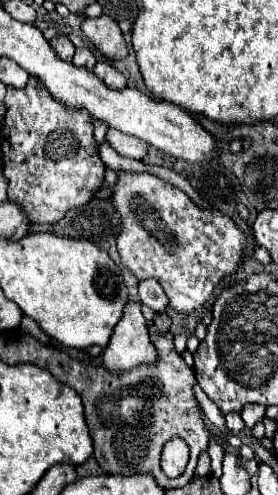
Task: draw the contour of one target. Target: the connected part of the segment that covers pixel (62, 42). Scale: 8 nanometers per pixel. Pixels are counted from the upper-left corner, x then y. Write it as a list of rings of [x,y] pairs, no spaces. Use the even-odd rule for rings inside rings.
[[[56,34],[52,40],[50,40],[50,44],[54,46],[54,50],[58,52],[58,56],[62,58],[62,60],[72,60],[72,56],[74,56],[74,44],[72,44],[72,40],[66,36],[66,34]]]

